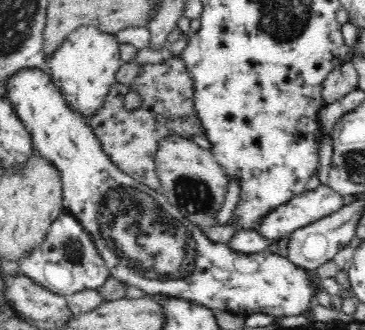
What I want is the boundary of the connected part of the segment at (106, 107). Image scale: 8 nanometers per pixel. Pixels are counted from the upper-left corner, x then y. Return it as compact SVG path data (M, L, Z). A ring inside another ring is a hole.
M180 57L170 58L162 65L141 66L137 79L130 86L113 83L103 99L103 105L86 118L109 159L122 172L151 189L159 187L159 176L155 173L153 161L158 143L173 133L187 138L203 134L203 127L194 110L193 79ZM131 88L143 99L141 107L123 107L122 99Z

